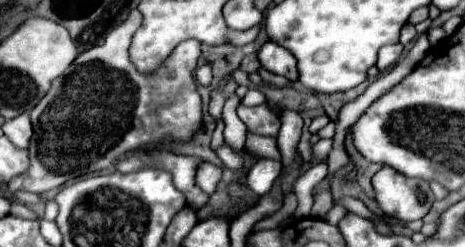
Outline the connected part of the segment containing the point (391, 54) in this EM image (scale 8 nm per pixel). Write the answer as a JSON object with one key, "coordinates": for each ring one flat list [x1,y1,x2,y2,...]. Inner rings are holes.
{"coordinates":[[392,44,392,46,384,46,384,48,380,48,376,66,378,66,378,68,384,72,386,68,394,66,394,64,400,60,402,52,404,52,404,46,402,46,402,44]]}

